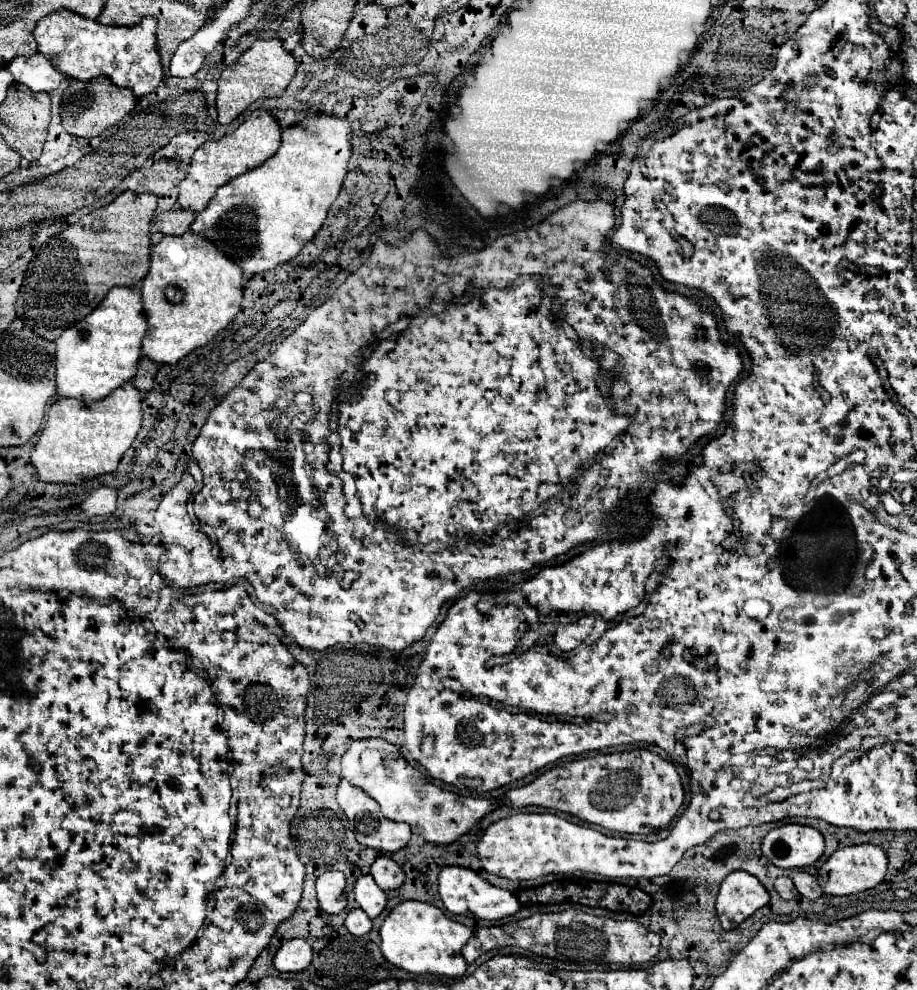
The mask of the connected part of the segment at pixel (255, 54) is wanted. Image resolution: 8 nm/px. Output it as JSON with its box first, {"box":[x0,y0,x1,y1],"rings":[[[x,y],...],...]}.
{"box":[218,38,296,124],"rings":[[[278,38],[270,40],[256,40],[232,66],[224,68],[222,76],[218,78],[218,122],[230,124],[238,114],[242,114],[252,102],[268,96],[282,96],[286,86],[296,74],[296,58],[282,46]]]}

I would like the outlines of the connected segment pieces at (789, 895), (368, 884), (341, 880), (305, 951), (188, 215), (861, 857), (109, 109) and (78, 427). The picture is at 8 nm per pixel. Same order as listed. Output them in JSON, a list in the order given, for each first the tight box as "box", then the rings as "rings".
[{"box":[774,876,798,900],"rings":[[[786,876],[776,878],[774,888],[776,888],[776,892],[778,892],[784,900],[792,900],[792,898],[796,898],[796,896],[798,896],[798,890],[796,890],[796,886],[794,886],[792,878],[786,878]]]},{"box":[354,874,386,918],"rings":[[[368,874],[368,876],[360,876],[360,878],[356,880],[354,896],[356,896],[358,906],[360,906],[370,918],[376,918],[376,916],[386,908],[386,892],[376,886],[376,882],[374,882],[374,878],[372,878],[370,874]]]},{"box":[316,872,346,914],"rings":[[[324,872],[316,880],[320,908],[326,914],[340,914],[346,908],[346,878],[342,872]]]},{"box":[274,938,312,972],"rings":[[[294,938],[278,948],[274,956],[274,966],[278,972],[302,972],[308,968],[310,960],[312,960],[312,946],[306,940]]]},{"box":[156,210,194,236],"rings":[[[170,210],[160,216],[156,222],[156,230],[162,234],[172,234],[172,236],[182,236],[184,232],[190,230],[190,224],[194,220],[192,210]]]},{"box":[816,844,888,896],"rings":[[[858,844],[858,846],[846,846],[838,848],[818,870],[816,878],[826,894],[832,896],[848,896],[848,894],[858,894],[862,890],[874,888],[884,880],[888,866],[888,854],[874,844]]]},{"box":[62,76,136,136],"rings":[[[98,76],[94,80],[88,82],[80,82],[80,80],[70,80],[70,86],[64,92],[62,98],[62,126],[66,132],[74,134],[74,136],[98,136],[102,134],[106,128],[114,126],[120,118],[124,118],[126,114],[130,114],[136,106],[136,96],[132,94],[132,90],[128,88],[120,88],[116,84],[112,84],[112,80]]]},{"box":[30,384,142,484],"rings":[[[124,384],[108,398],[92,404],[84,404],[72,398],[58,398],[50,406],[46,426],[30,454],[36,476],[54,484],[78,484],[80,476],[94,478],[106,472],[114,472],[140,430],[140,402],[142,396],[132,384]]]}]

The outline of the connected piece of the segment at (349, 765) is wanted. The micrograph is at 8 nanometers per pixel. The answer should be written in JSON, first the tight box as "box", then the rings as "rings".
{"box":[342,738,494,844],"rings":[[[362,738],[352,742],[348,752],[342,756],[342,778],[362,788],[370,798],[374,798],[382,814],[394,822],[410,824],[412,832],[426,842],[432,844],[452,844],[462,834],[466,834],[478,820],[494,810],[492,800],[474,800],[474,798],[458,798],[456,794],[438,788],[428,782],[424,772],[410,766],[400,754],[398,748],[382,738]]]}

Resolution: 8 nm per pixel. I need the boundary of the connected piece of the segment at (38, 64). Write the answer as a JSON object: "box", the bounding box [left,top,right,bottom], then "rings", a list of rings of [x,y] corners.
{"box":[6,52,66,92],"rings":[[[40,52],[28,58],[14,58],[6,68],[16,82],[28,86],[32,92],[54,92],[66,80],[66,76],[56,70],[52,58],[44,58]]]}

